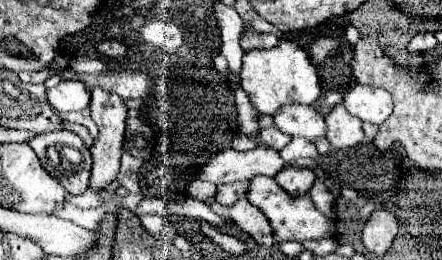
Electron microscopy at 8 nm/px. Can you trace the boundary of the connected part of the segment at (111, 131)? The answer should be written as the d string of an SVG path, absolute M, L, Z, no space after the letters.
M102 88L91 90L90 113L94 123L100 129L98 139L94 141L94 147L90 149L94 165L92 165L92 177L90 177L90 189L100 191L106 185L110 185L120 169L120 153L122 153L122 143L124 143L124 131L126 131L126 117L128 117L128 107L126 101L114 93Z

